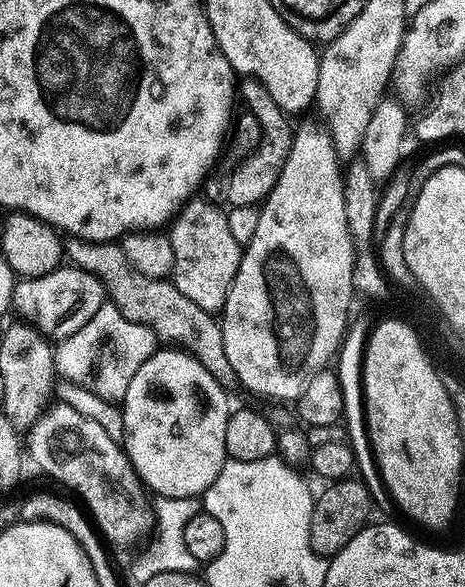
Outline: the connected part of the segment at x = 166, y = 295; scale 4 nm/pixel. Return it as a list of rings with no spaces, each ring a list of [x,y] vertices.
[[[69,239],[64,242],[63,249],[76,268],[101,280],[108,304],[114,305],[124,317],[131,319],[131,323],[139,323],[150,329],[162,346],[188,351],[195,359],[199,359],[199,363],[203,363],[203,367],[207,367],[207,371],[211,371],[220,385],[229,387],[231,383],[234,384],[233,368],[231,363],[227,363],[227,355],[223,351],[220,320],[214,314],[203,311],[203,307],[191,303],[183,291],[173,286],[172,280],[160,281],[139,275],[139,271],[129,266],[120,244],[111,241]]]

